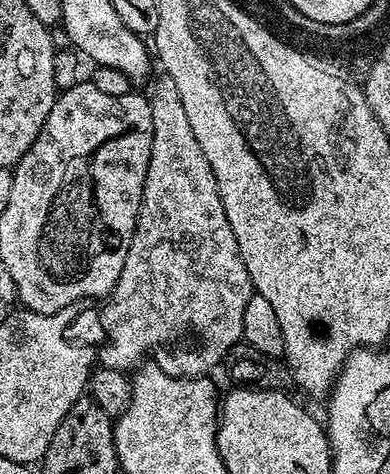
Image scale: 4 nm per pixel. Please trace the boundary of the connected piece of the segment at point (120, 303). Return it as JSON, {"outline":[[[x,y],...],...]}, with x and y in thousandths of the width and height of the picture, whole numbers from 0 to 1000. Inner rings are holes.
{"outline":[[[415,156],[408,162],[395,188],[379,194],[390,224],[390,325],[349,485],[333,504],[328,544],[318,544],[318,570],[308,570],[297,603],[269,627],[264,641],[272,643],[256,650],[267,717],[282,724],[282,743],[303,757],[305,778],[331,778],[331,768],[351,770],[382,753],[374,751],[382,743],[415,734],[403,757],[421,764],[438,793],[518,797],[556,768],[562,774],[590,734],[621,717],[626,654],[654,614],[636,561],[626,561],[626,544],[615,544],[605,494],[595,494],[595,477],[585,477],[574,426],[564,426],[554,367],[544,367],[544,350],[533,350],[533,333],[523,333],[523,316],[513,316],[513,300],[503,300],[503,283],[492,283],[482,241],[472,241],[462,190],[451,190],[451,173],[441,173],[436,160]],[[474,709],[508,715],[497,743],[436,743],[446,724]]]}

